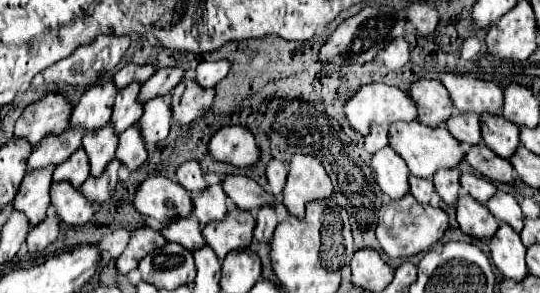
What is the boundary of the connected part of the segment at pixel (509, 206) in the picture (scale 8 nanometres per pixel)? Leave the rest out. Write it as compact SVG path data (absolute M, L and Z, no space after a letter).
M497 191L497 195L493 199L489 199L487 207L489 207L491 215L497 221L507 223L507 225L513 227L513 231L521 233L521 229L523 229L523 215L521 215L521 207L519 207L519 203L515 201L513 195Z

